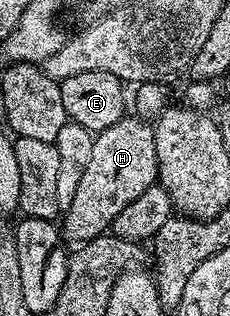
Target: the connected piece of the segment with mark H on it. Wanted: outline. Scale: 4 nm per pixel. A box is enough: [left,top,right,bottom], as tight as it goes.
[62,116,158,244]

